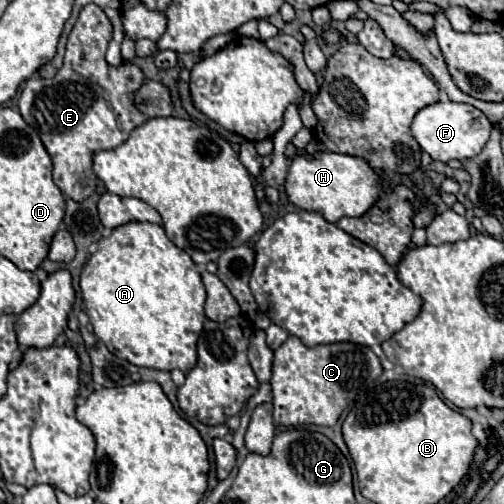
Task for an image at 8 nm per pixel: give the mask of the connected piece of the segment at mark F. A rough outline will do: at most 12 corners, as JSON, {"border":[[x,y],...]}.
{"border":[[468,103],[420,109],[412,137],[432,159],[476,157],[490,121]]}

